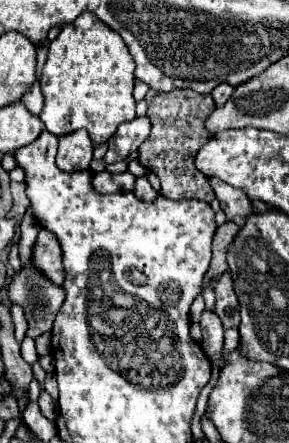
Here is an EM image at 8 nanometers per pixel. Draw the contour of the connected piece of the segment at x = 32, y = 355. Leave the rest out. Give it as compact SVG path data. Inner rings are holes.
M24 337L24 341L22 341L22 357L24 357L24 361L26 363L36 363L38 360L38 353L36 353L36 345L34 345L34 341L30 339L30 337Z

